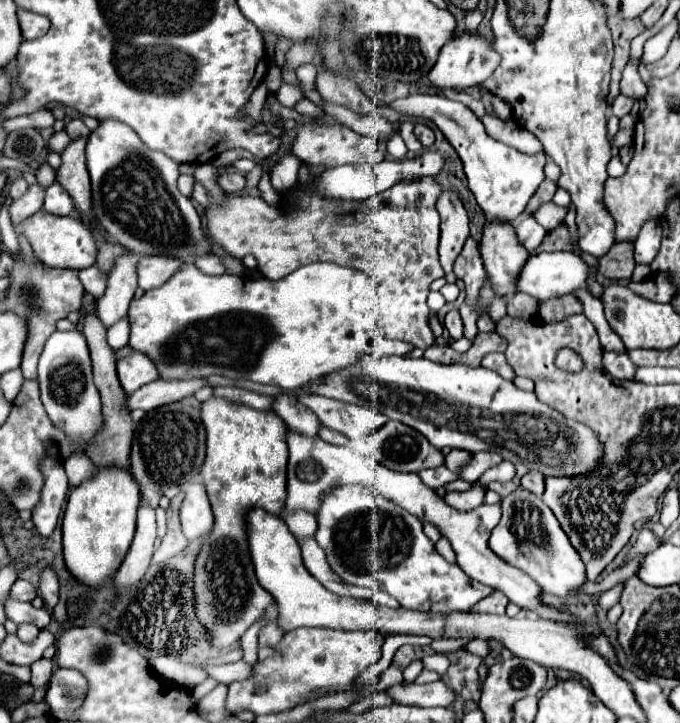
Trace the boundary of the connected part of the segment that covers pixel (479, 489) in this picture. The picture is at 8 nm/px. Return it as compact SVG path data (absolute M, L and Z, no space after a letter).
M474 481L470 483L470 489L466 491L448 491L446 495L452 495L450 505L459 508L460 511L469 511L484 504L484 487Z

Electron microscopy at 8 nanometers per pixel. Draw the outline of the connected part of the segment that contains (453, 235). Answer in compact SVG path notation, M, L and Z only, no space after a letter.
M442 189L436 203L442 225L440 225L440 263L444 273L452 273L452 265L462 251L464 241L470 235L468 229L468 211L460 201L458 193L452 189Z

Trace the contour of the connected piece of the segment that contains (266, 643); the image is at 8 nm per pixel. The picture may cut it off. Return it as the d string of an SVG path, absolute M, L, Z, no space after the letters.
M272 621L266 627L260 629L260 637L258 637L258 645L260 647L274 647L276 643L280 643L282 639L282 631L278 629L278 625Z

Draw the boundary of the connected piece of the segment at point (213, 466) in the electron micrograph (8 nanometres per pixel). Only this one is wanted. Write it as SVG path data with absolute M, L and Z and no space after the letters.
M224 397L204 401L200 417L208 433L202 479L216 523L196 559L196 615L210 629L212 645L228 647L238 641L264 613L264 607L272 603L272 595L260 587L254 575L244 533L244 513L252 507L260 507L280 515L286 501L288 425L274 411L258 411Z

